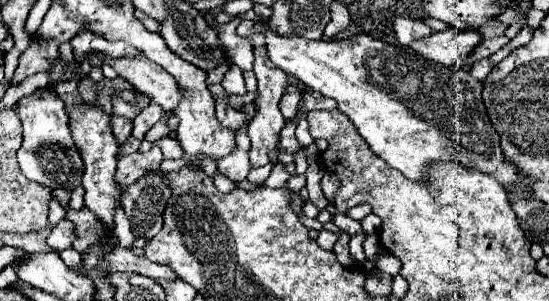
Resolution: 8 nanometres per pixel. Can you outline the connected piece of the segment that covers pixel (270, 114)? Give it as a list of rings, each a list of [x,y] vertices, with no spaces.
[[[254,34],[252,38],[252,46],[254,46],[254,74],[258,78],[258,98],[256,98],[256,106],[258,106],[258,112],[256,116],[252,118],[252,122],[248,124],[248,136],[252,140],[252,148],[250,148],[250,164],[252,168],[260,168],[264,164],[268,164],[268,152],[270,150],[276,150],[280,154],[280,162],[284,164],[292,164],[294,162],[294,156],[292,154],[286,154],[286,152],[280,152],[278,150],[278,134],[280,130],[284,128],[286,120],[278,108],[278,102],[288,86],[288,74],[280,68],[276,68],[270,58],[268,58],[268,52],[266,52],[266,44],[264,44],[264,36],[262,34]]]

